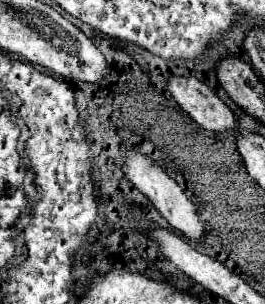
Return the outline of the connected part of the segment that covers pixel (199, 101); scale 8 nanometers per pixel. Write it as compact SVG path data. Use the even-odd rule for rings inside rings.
M173 76L169 80L169 92L175 102L203 128L209 132L229 132L235 130L235 116L225 102L221 102L215 92L201 80L189 76Z

